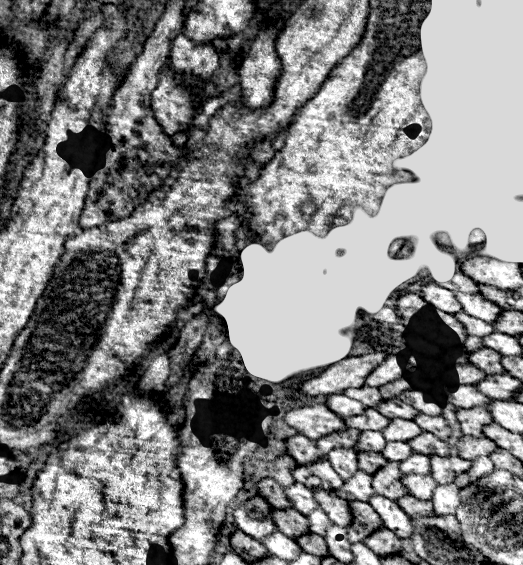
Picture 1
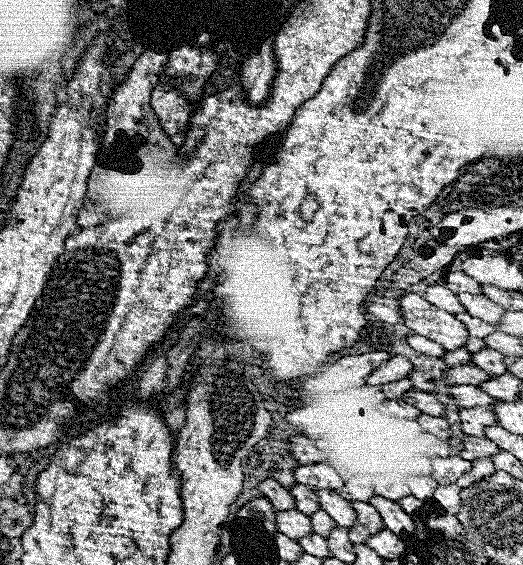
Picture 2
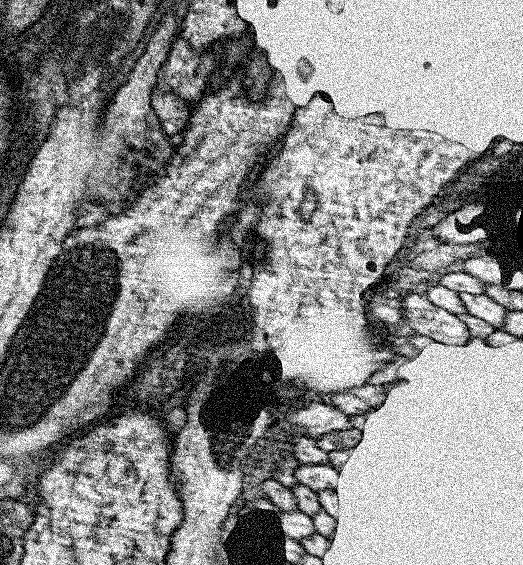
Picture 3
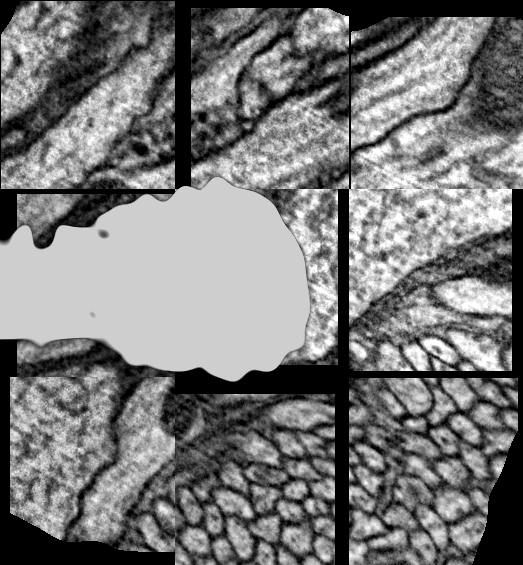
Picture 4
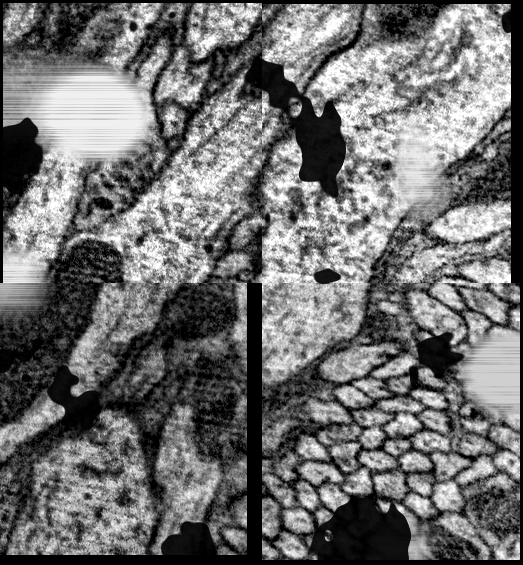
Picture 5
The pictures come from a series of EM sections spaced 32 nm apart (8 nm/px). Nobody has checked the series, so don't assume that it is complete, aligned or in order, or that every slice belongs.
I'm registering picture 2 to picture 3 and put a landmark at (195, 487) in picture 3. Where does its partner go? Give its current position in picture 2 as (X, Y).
(195, 487)

